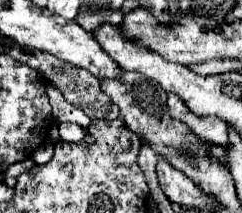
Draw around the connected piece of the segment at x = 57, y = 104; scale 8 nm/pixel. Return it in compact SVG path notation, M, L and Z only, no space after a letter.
M48 84L46 92L52 106L52 115L59 123L76 123L83 128L88 128L91 119L78 107L68 103L62 93L51 84Z

